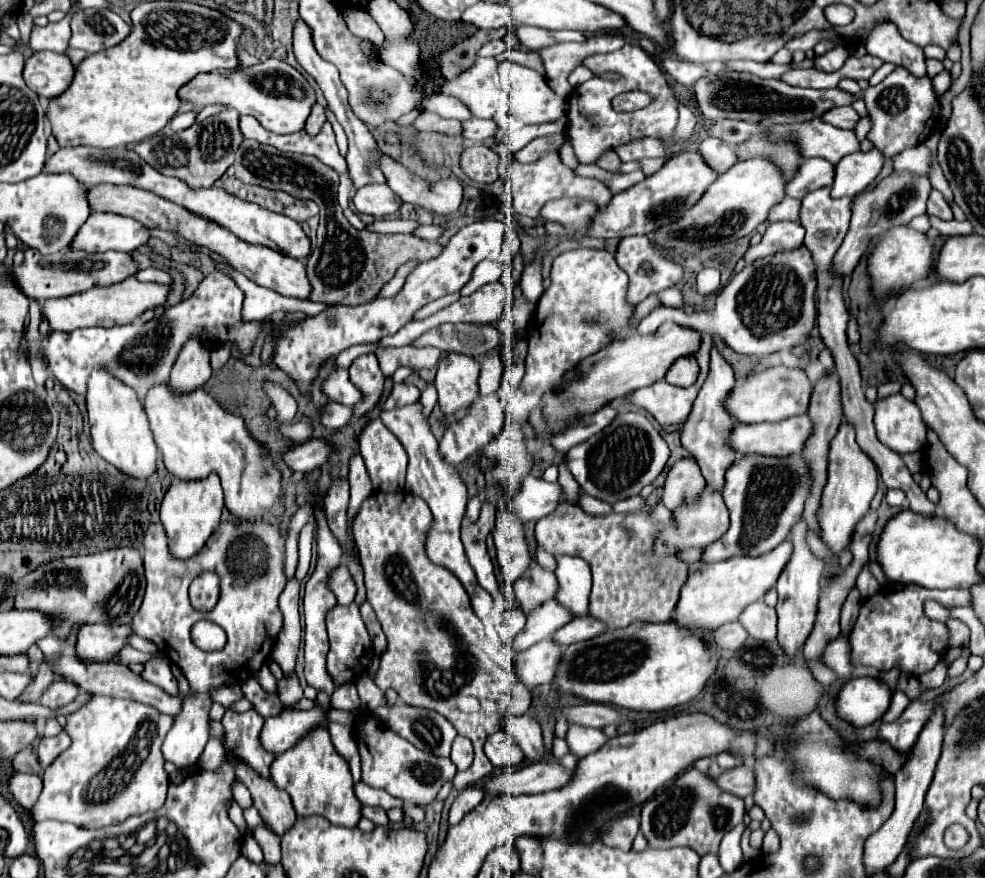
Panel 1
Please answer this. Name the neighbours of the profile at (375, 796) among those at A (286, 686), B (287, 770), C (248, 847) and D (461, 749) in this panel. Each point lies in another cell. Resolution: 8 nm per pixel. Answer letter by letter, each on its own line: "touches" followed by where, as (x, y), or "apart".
A: apart
B: touches (355, 795)
C: apart
D: apart

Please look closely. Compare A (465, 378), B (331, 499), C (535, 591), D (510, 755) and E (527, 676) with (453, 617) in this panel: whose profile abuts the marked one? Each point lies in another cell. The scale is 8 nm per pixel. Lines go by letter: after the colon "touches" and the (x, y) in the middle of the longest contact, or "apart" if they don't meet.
A: apart
B: touches (351, 536)
C: apart
D: touches (485, 752)
E: touches (517, 676)

